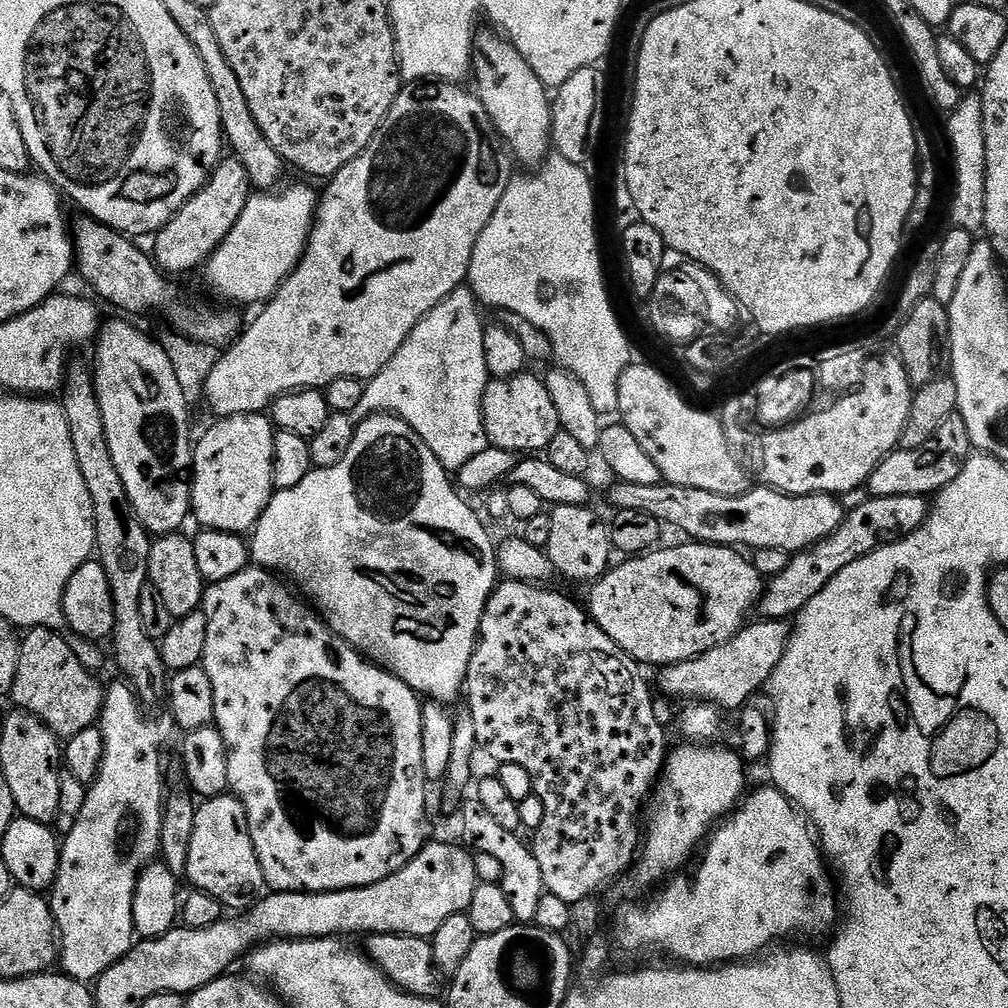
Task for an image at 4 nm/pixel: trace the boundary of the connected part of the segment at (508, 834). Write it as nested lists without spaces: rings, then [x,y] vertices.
[[[484,808],[476,810],[473,816],[466,817],[464,828],[472,839],[473,849],[490,854],[490,858],[498,858],[498,863],[504,871],[504,877],[498,883],[506,894],[506,899],[510,901],[510,910],[514,910],[514,918],[521,925],[531,925],[538,914],[538,902],[546,891],[542,882],[542,870],[538,867],[538,858],[534,858],[531,847],[525,841],[523,844],[517,833],[501,827]]]

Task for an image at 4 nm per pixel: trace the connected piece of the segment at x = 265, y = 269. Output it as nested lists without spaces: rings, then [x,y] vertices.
[[[292,184],[283,188],[275,194],[260,190],[249,196],[242,218],[238,218],[234,230],[226,234],[218,250],[214,250],[207,264],[203,265],[205,282],[212,287],[214,295],[228,300],[224,302],[229,305],[260,306],[271,300],[304,257],[304,248],[316,218],[318,192],[308,184]]]

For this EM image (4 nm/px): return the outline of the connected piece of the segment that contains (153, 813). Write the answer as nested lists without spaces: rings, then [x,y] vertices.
[[[127,682],[120,684],[108,684],[104,694],[104,705],[100,711],[98,727],[102,738],[104,739],[104,757],[100,763],[100,769],[96,779],[92,781],[86,794],[86,802],[82,806],[82,814],[74,822],[74,830],[70,830],[63,837],[60,845],[60,865],[58,874],[50,889],[50,907],[52,917],[56,920],[56,930],[58,933],[58,964],[63,975],[72,977],[73,980],[81,982],[95,982],[99,980],[100,975],[110,966],[114,966],[118,961],[123,960],[124,956],[131,950],[134,937],[136,936],[136,927],[134,926],[134,890],[142,870],[147,864],[153,863],[160,855],[160,839],[162,838],[162,818],[164,817],[164,802],[166,791],[164,792],[164,764],[160,761],[160,751],[164,748],[164,743],[171,738],[174,733],[174,725],[171,719],[147,720],[145,709],[139,700],[136,699],[136,693]]]

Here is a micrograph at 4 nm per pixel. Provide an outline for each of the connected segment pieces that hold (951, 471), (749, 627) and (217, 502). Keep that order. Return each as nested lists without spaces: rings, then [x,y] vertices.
[[[959,414],[951,416],[946,418],[946,422],[942,422],[942,426],[936,431],[936,439],[933,443],[925,444],[918,450],[900,448],[888,455],[868,480],[867,491],[870,490],[872,496],[882,498],[894,498],[902,494],[931,497],[960,476],[972,451],[972,439],[966,430],[966,422]]]
[[[760,618],[757,621],[757,624],[745,623],[737,636],[724,644],[714,645],[706,654],[661,667],[661,690],[683,702],[714,704],[721,710],[743,708],[774,675],[776,667],[782,662],[788,640],[792,637],[793,625],[788,620]]]
[[[259,412],[225,416],[215,423],[194,444],[191,515],[194,520],[196,516],[201,529],[248,534],[255,529],[272,500],[277,429],[267,415]]]

